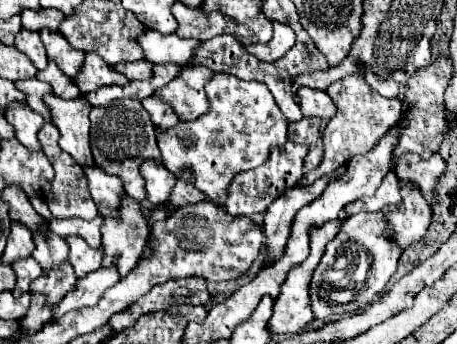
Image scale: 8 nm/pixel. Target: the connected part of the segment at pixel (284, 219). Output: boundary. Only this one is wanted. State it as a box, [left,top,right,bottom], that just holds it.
[263,169,343,259]

